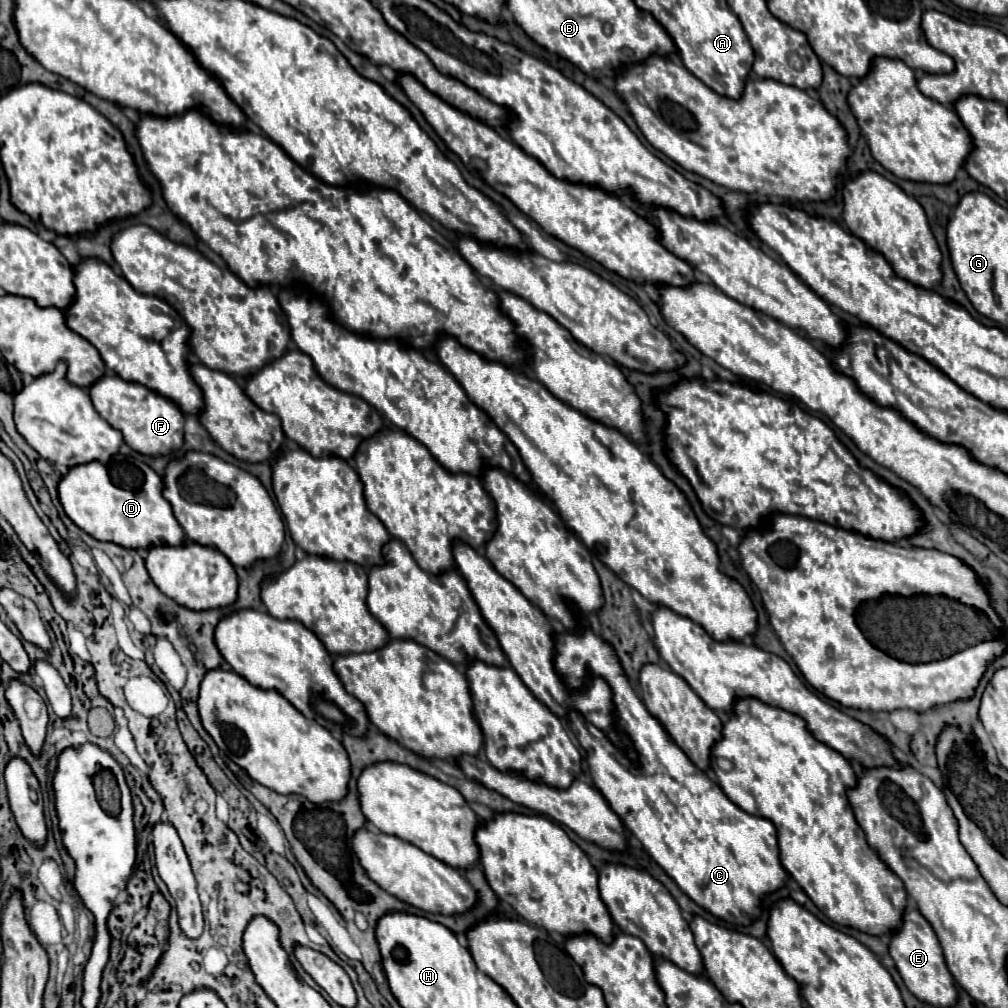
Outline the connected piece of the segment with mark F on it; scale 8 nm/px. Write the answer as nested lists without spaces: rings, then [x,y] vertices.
[[[103,376],[99,382],[95,382],[89,388],[91,402],[95,410],[117,430],[121,430],[125,444],[131,446],[131,450],[143,454],[143,456],[167,456],[183,446],[183,412],[173,404],[171,400],[159,396],[157,392],[125,382],[119,376]]]

